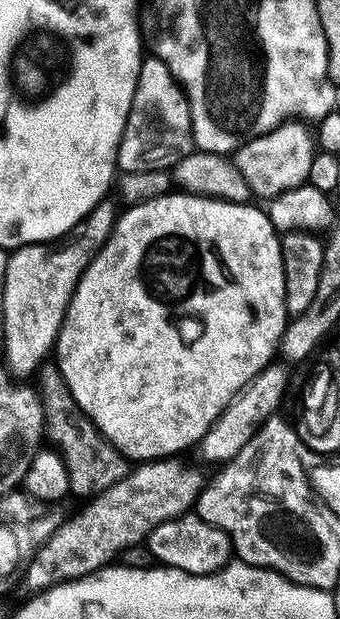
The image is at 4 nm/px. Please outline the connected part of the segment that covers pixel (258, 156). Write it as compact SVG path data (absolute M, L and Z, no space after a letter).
M287 122L254 140L247 140L233 153L233 166L255 197L263 196L263 201L269 202L309 181L316 140L311 129L309 132L306 128L309 127L300 122Z

